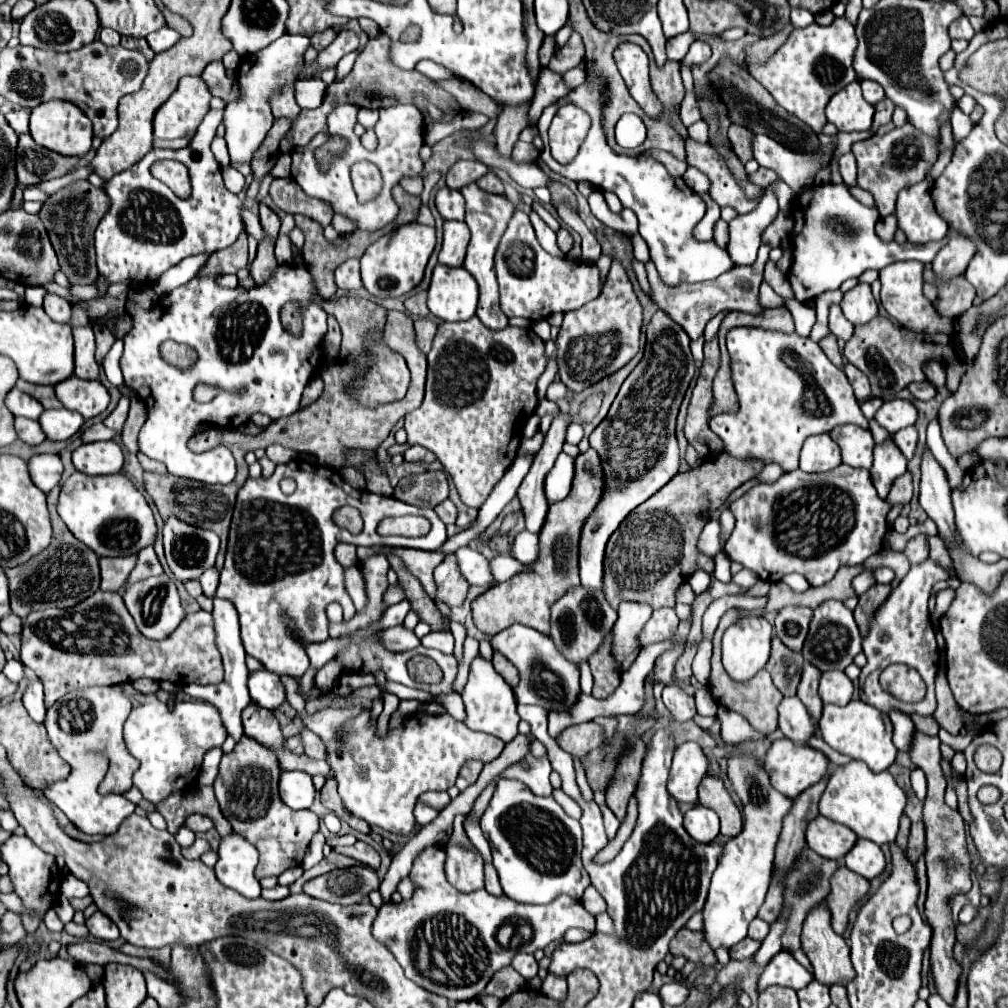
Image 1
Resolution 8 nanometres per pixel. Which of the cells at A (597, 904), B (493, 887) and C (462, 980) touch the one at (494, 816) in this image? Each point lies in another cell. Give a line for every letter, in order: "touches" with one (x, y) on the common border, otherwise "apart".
A: touches (583, 892)
B: touches (498, 878)
C: touches (540, 904)

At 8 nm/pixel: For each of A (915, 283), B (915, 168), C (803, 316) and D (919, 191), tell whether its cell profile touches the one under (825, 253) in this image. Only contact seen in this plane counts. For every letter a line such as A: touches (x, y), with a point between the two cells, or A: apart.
A: touches (903, 260)
B: touches (878, 211)
C: touches (799, 300)
D: touches (926, 242)

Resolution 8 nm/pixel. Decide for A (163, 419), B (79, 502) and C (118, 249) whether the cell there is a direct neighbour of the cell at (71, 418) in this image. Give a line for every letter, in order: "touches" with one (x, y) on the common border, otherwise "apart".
A: apart
B: apart
C: apart

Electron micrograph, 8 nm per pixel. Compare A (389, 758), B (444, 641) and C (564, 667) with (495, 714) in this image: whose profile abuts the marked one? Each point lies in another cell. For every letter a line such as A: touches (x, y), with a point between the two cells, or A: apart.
A: touches (484, 732)
B: apart
C: touches (514, 697)

